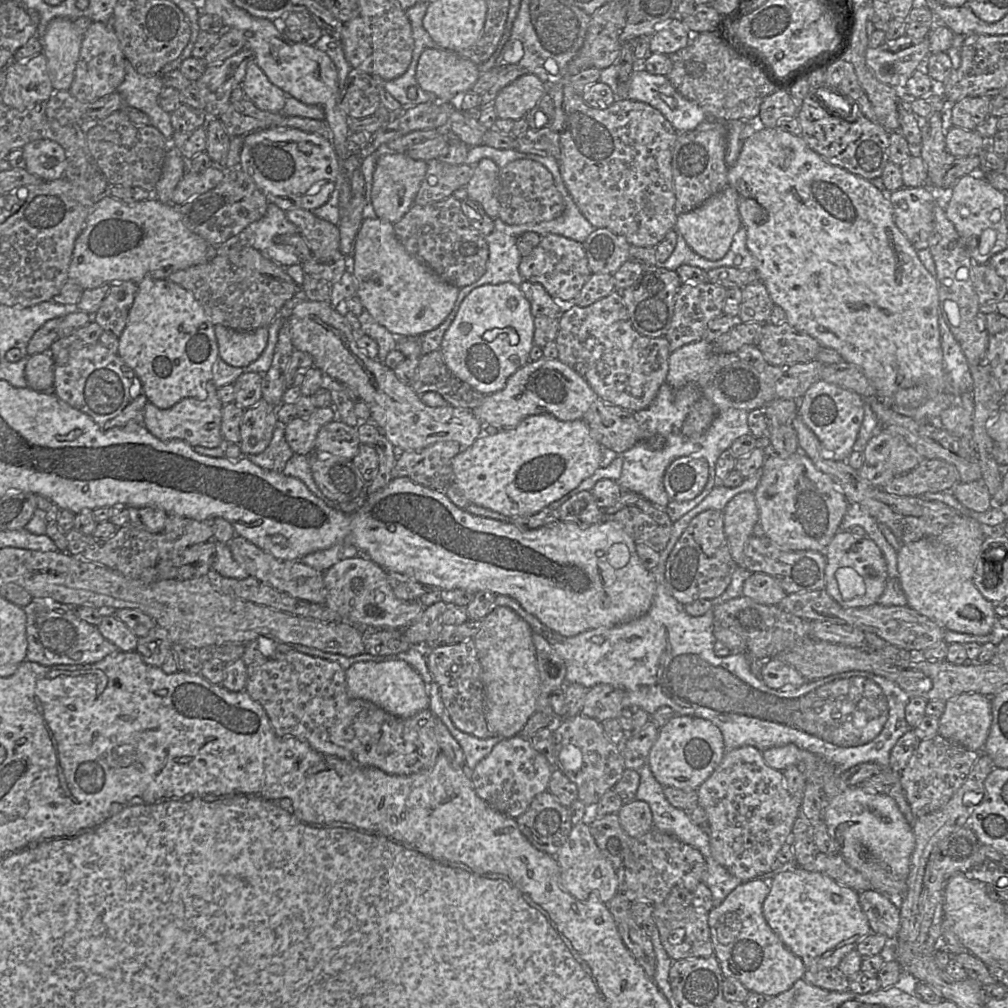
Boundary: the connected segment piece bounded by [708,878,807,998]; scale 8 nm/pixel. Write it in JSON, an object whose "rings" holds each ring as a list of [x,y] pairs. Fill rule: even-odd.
{"rings":[[[756,878],[756,879],[741,883],[725,898],[725,900],[719,906],[713,907],[708,912],[708,925],[709,925],[710,934],[711,934],[711,941],[714,948],[713,955],[718,959],[720,963],[723,976],[731,977],[738,980],[748,991],[762,994],[766,998],[774,997],[780,993],[783,993],[789,990],[797,980],[804,977],[804,974],[807,971],[807,968],[805,967],[801,958],[796,956],[785,946],[785,944],[781,941],[778,935],[770,928],[767,921],[765,920],[765,917],[763,915],[763,903],[770,892],[769,881],[770,880]]]}

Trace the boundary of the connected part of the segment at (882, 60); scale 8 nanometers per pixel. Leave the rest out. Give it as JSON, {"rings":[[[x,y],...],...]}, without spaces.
{"rings":[[[908,36],[896,40],[886,40],[882,45],[866,51],[866,64],[875,77],[892,87],[905,86],[908,78],[927,61],[929,50],[928,36],[922,40]]]}

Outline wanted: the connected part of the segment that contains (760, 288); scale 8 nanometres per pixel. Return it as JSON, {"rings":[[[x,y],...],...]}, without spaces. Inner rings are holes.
{"rings":[[[752,283],[742,289],[740,312],[735,318],[743,323],[766,323],[774,305],[763,283]]]}

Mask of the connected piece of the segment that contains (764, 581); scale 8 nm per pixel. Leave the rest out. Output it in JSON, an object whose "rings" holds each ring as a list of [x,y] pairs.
{"rings":[[[754,573],[744,582],[742,596],[764,605],[778,605],[787,594],[771,576]]]}

